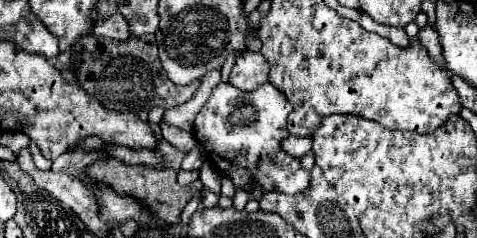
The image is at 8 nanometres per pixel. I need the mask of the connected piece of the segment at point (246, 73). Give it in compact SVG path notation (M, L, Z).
M246 51L236 59L230 73L230 83L240 91L254 91L262 83L268 83L268 73L270 73L268 61L260 53Z

